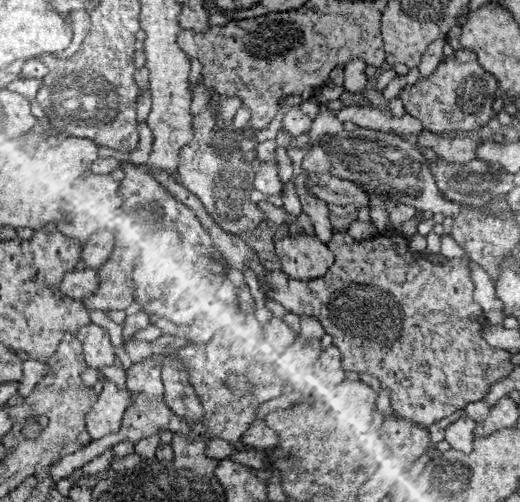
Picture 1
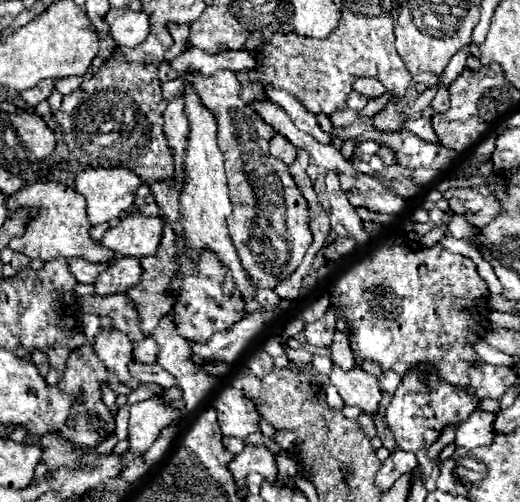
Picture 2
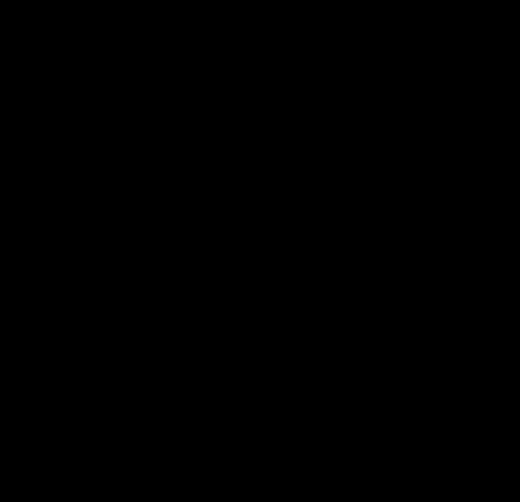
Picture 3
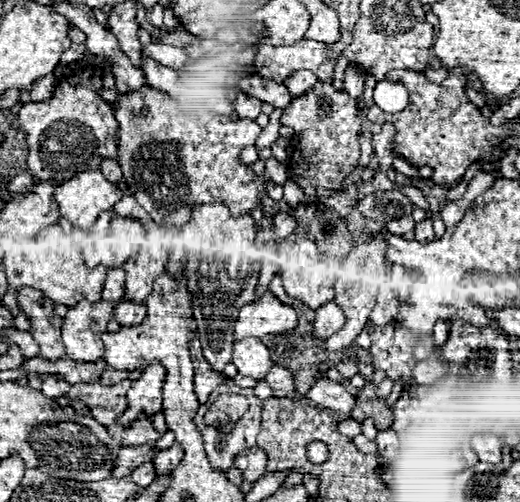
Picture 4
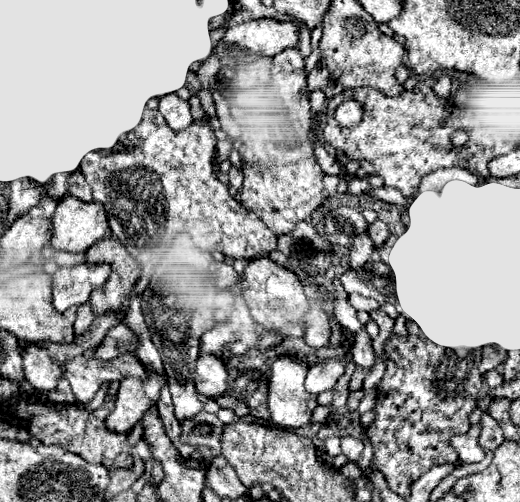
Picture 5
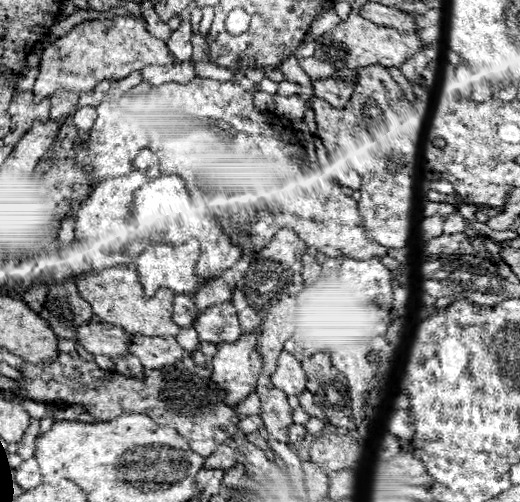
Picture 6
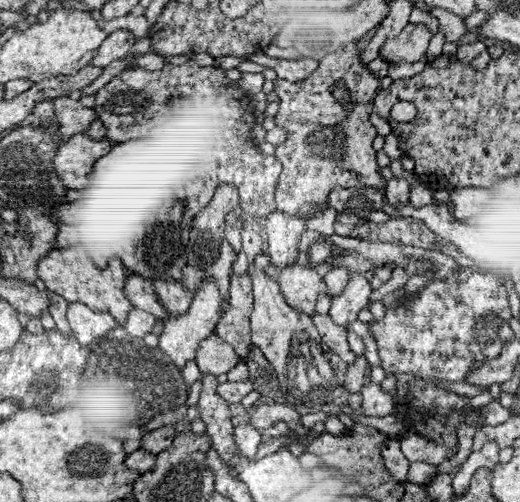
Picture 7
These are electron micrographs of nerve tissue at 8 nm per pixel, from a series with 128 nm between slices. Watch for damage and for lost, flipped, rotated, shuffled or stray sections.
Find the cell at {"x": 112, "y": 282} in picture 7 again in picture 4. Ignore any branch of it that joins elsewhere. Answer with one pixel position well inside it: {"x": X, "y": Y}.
{"x": 53, "y": 262}

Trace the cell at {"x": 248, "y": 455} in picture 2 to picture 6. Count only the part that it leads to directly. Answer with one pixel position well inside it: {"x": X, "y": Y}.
{"x": 316, "y": 481}

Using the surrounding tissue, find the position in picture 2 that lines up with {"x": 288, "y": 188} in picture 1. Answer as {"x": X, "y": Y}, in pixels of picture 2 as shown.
{"x": 329, "y": 217}

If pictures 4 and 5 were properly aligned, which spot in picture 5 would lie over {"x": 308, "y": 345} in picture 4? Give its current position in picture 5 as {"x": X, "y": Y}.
{"x": 277, "y": 372}

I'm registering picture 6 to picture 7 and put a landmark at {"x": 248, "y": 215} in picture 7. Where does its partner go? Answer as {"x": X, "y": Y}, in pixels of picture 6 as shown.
{"x": 318, "y": 251}

